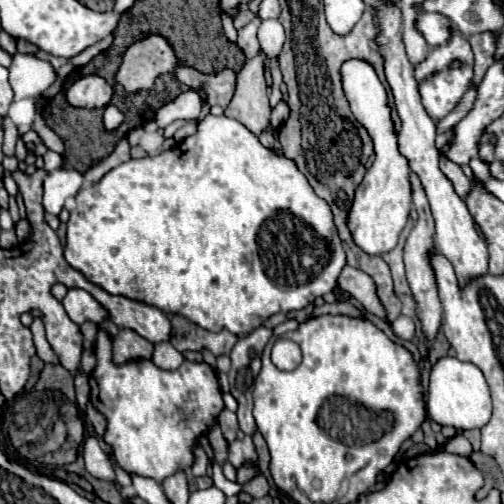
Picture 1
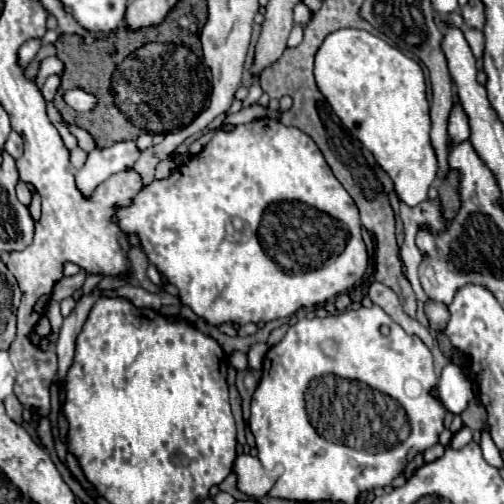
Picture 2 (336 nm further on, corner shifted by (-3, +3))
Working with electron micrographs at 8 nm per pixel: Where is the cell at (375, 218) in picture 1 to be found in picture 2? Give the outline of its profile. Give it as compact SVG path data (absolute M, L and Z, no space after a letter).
M339 29L317 49L315 81L341 123L389 173L397 197L407 205L425 201L437 175L437 157L429 139L429 101L419 63L363 29Z

